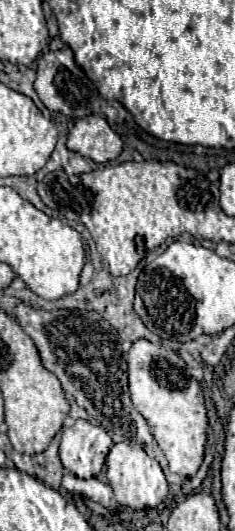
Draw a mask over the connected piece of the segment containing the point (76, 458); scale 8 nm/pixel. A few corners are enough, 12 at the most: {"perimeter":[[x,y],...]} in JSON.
{"perimeter":[[78,419],[62,433],[60,461],[72,475],[102,471],[112,439]]}

